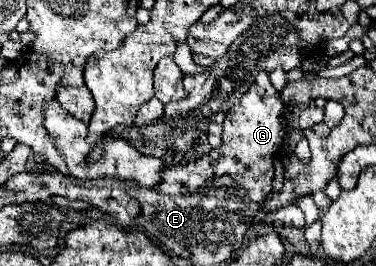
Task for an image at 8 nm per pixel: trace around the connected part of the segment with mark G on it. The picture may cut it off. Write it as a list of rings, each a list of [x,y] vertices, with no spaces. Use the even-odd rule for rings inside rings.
[[[260,70],[250,90],[226,112],[222,146],[210,150],[194,162],[166,168],[162,172],[162,186],[156,190],[170,196],[194,194],[202,190],[210,180],[228,174],[234,180],[244,180],[244,190],[254,202],[264,202],[264,198],[270,194],[274,160],[282,154],[286,136],[288,132],[284,128],[284,102],[280,98],[280,92],[270,84],[268,72]]]

